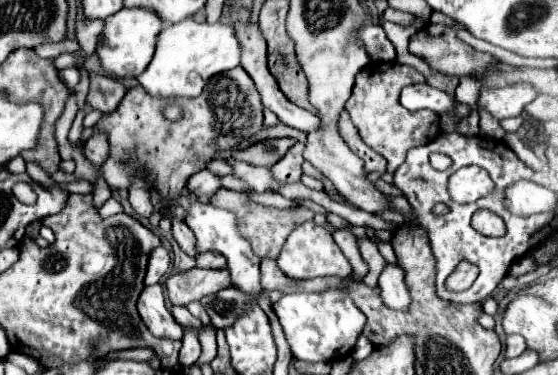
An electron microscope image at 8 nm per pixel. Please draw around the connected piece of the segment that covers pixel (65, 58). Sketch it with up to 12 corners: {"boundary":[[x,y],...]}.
{"boundary":[[62,53],[56,57],[56,67],[82,69],[72,53]]}

